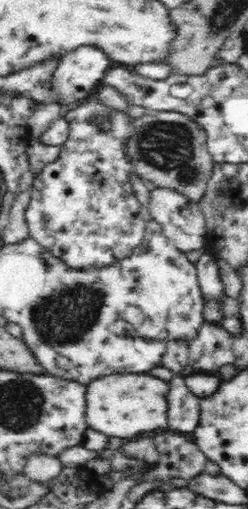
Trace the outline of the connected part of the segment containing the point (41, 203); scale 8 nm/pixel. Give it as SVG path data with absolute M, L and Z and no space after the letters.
M97 87L80 101L80 105L64 113L69 125L66 141L61 143L59 156L42 166L30 185L31 201L25 211L28 235L61 259L67 267L83 269L106 267L128 257L142 241L147 221L142 217L141 203L137 200L130 177L135 175L132 156L126 152L126 143L136 131L134 118L125 111L108 107L98 96Z

